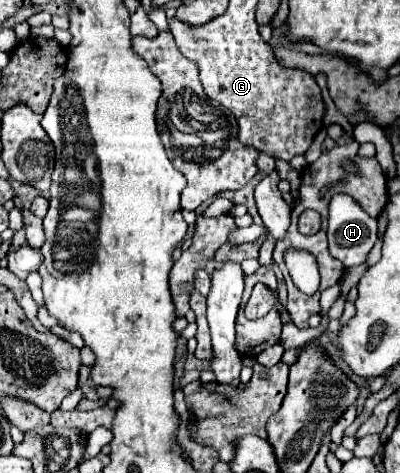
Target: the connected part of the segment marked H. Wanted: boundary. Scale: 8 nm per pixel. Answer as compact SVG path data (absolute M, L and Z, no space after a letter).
M333 195L331 203L329 203L329 229L327 229L327 237L329 237L329 251L333 257L337 257L347 269L355 267L355 265L363 265L367 261L369 251L373 249L375 241L377 241L377 219L369 217L357 203L353 197L349 195Z

